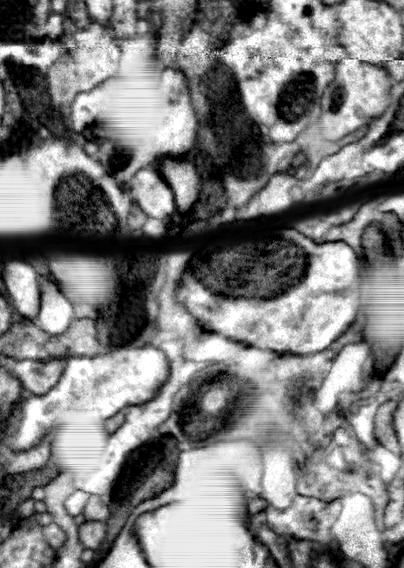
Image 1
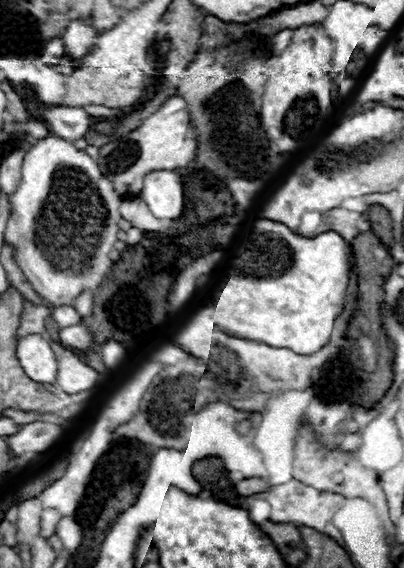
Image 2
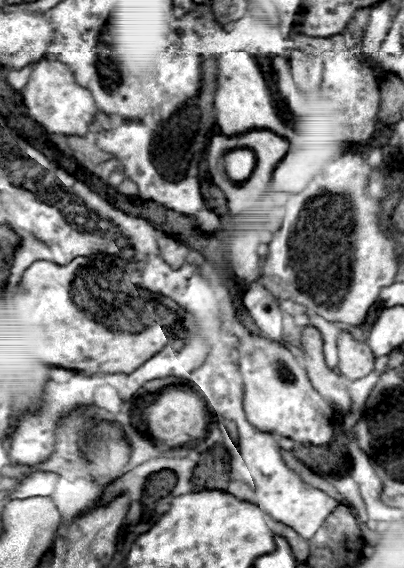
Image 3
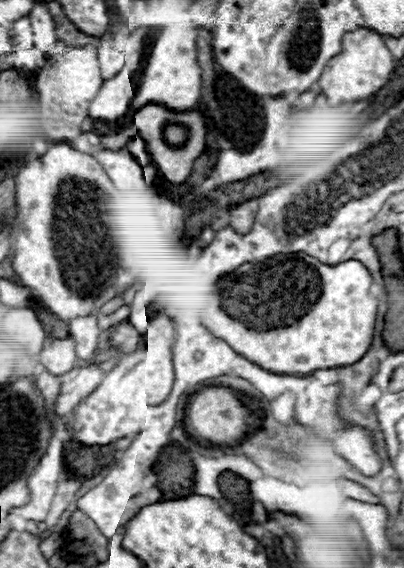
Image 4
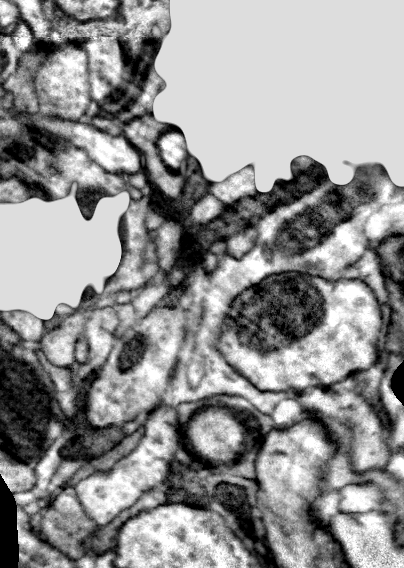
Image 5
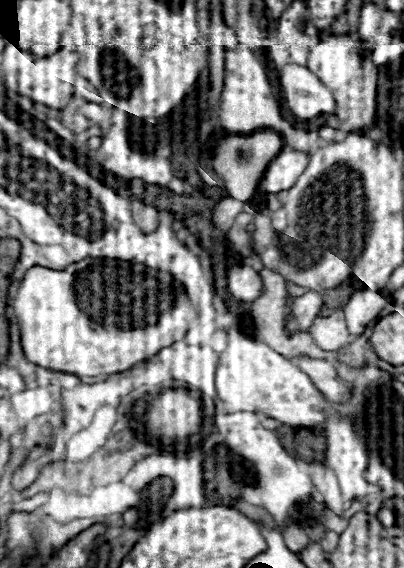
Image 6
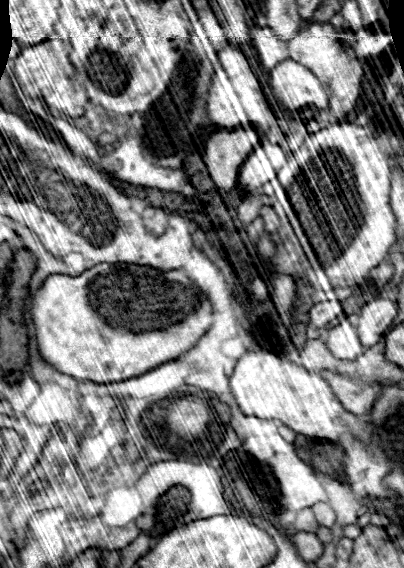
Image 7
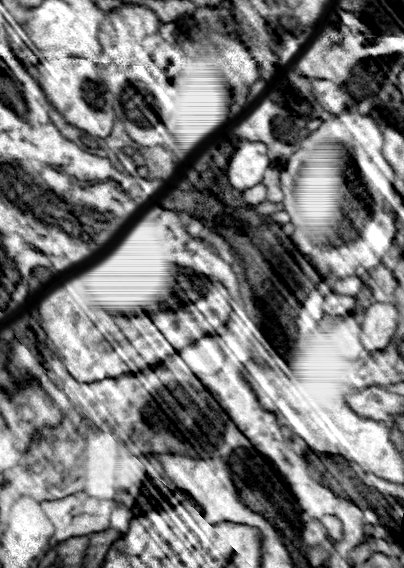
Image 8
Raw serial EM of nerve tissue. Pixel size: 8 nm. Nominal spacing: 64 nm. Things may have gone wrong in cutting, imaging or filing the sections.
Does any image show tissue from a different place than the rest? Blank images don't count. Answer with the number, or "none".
none

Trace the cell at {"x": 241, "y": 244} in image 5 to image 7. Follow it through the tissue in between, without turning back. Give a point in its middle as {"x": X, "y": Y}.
{"x": 156, "y": 220}

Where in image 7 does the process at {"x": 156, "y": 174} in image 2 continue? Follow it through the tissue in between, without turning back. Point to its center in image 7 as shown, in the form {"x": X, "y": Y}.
{"x": 263, "y": 164}

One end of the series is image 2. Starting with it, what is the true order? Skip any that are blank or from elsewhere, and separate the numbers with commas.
2, 8, 1, 7, 6, 4, 3, 5

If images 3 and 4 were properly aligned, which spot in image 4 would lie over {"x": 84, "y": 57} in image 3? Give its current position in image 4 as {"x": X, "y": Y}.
{"x": 331, "y": 28}

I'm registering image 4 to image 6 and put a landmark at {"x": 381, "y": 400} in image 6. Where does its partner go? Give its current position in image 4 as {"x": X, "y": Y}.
{"x": 7, "y": 422}

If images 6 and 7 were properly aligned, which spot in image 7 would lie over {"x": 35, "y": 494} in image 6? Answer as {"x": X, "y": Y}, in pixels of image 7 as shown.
{"x": 49, "y": 502}

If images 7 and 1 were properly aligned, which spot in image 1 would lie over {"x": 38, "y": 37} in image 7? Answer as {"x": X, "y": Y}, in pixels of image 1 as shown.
{"x": 369, "y": 60}

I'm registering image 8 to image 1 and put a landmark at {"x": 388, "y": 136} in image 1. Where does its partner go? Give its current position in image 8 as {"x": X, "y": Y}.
{"x": 40, "y": 132}

